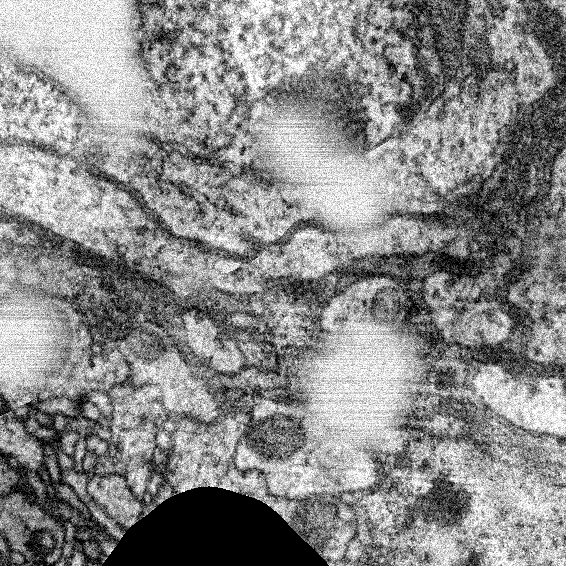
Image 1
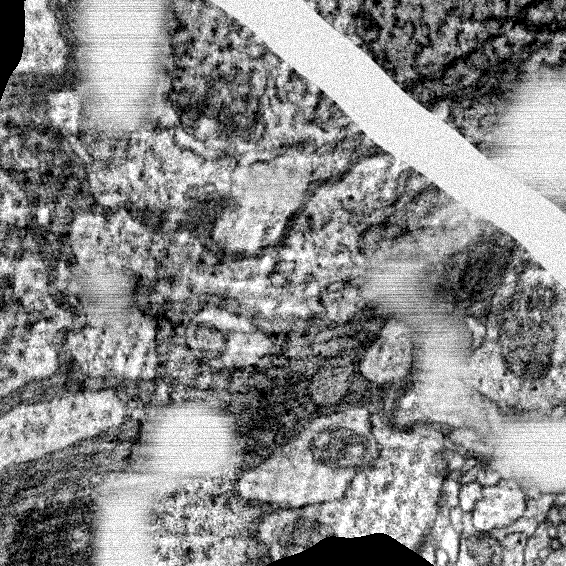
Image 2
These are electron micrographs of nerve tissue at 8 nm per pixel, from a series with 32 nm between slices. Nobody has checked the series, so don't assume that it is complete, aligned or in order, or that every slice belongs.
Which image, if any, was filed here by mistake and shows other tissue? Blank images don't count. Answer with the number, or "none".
none

